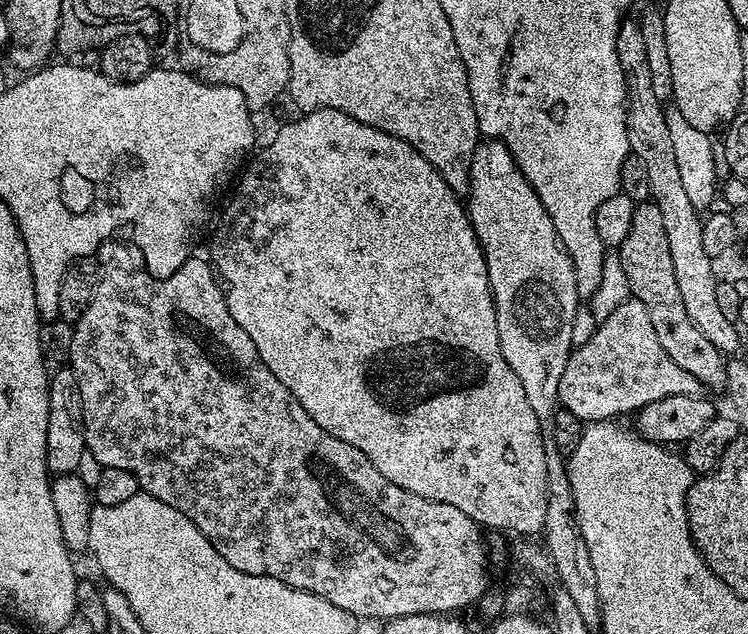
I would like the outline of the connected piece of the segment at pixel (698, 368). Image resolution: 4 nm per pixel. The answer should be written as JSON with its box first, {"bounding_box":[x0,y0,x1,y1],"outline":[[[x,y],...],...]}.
{"bounding_box":[618,203,728,393],"outline":[[[637,203],[634,219],[630,222],[630,234],[626,234],[618,251],[622,270],[626,270],[626,282],[630,282],[632,296],[642,302],[642,306],[646,306],[646,314],[650,314],[654,334],[658,334],[662,350],[666,350],[670,359],[677,366],[682,366],[686,374],[694,374],[701,389],[709,393],[723,393],[726,389],[728,360],[716,349],[714,342],[710,342],[710,338],[706,338],[706,334],[702,334],[702,330],[698,330],[694,322],[690,322],[690,314],[686,314],[682,293],[679,292],[678,282],[674,279],[674,265],[670,259],[670,245],[662,223],[662,213],[658,211],[656,204]]]}

